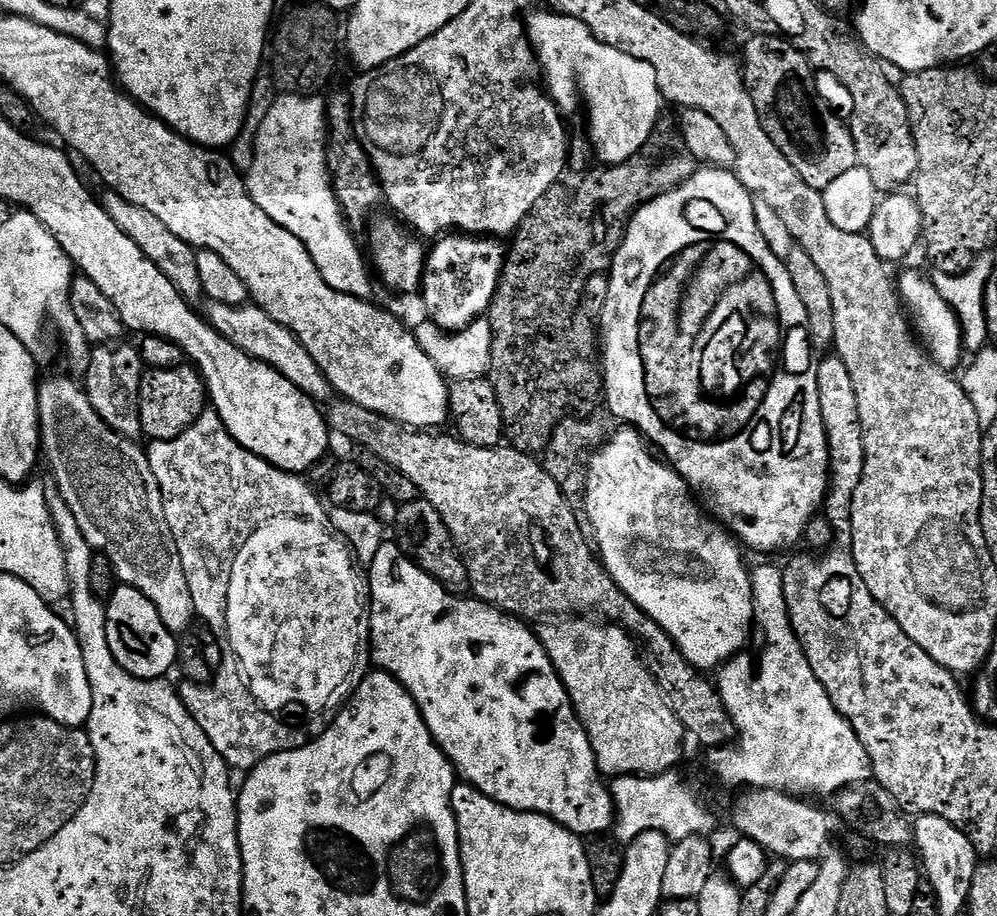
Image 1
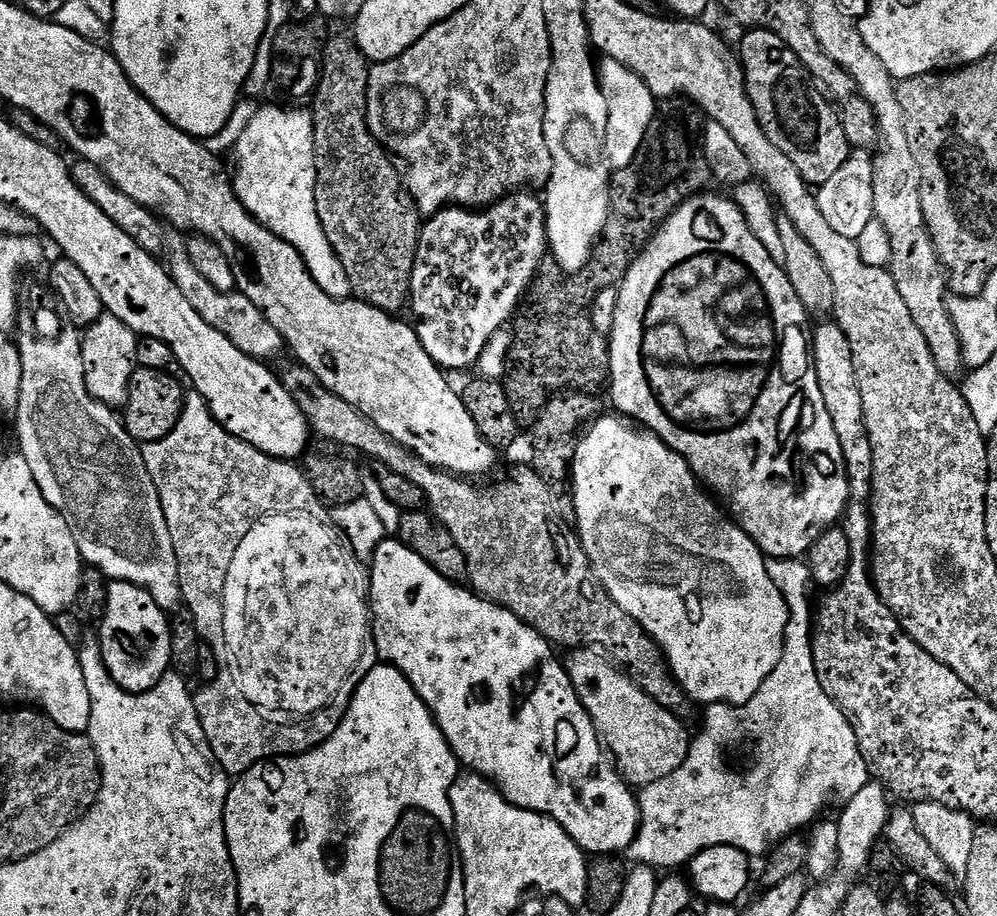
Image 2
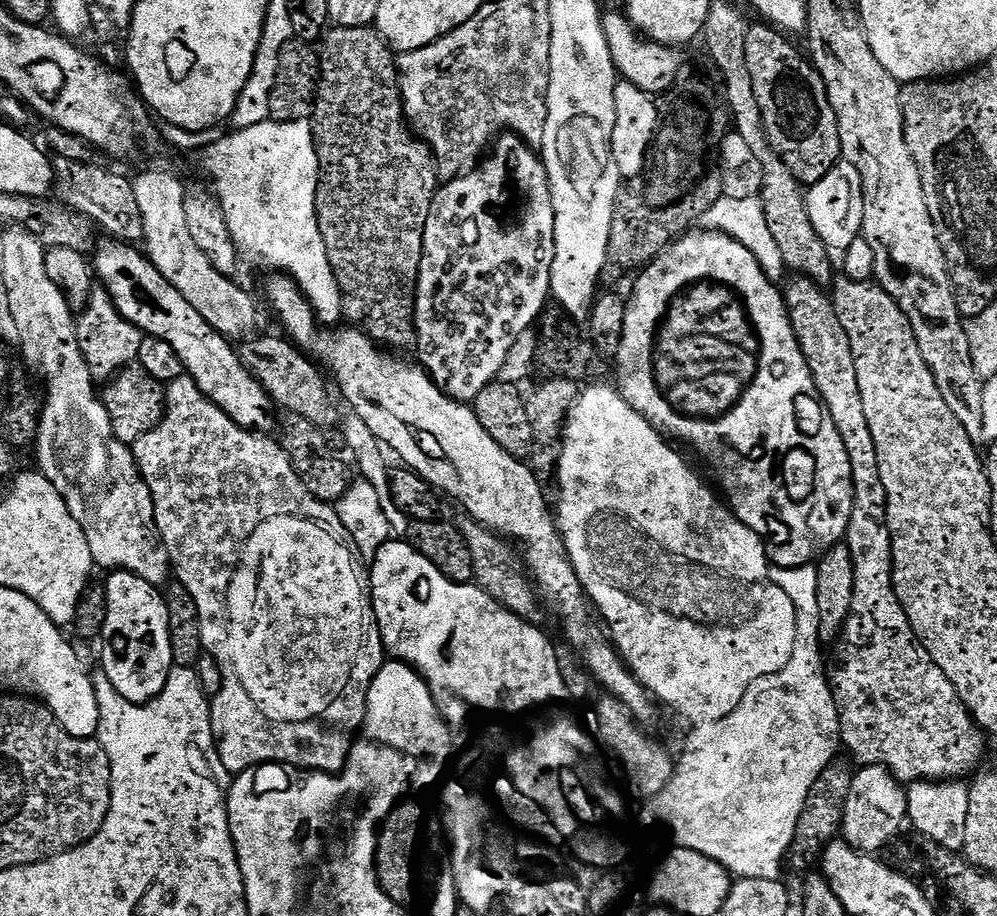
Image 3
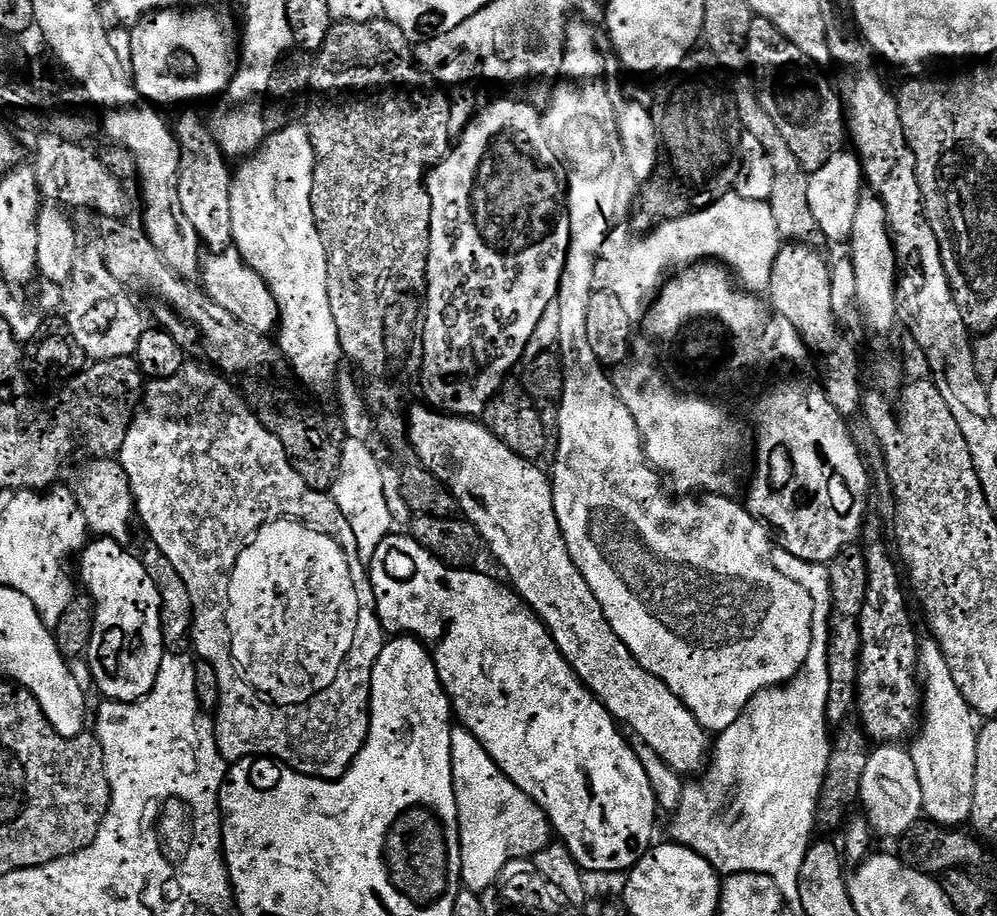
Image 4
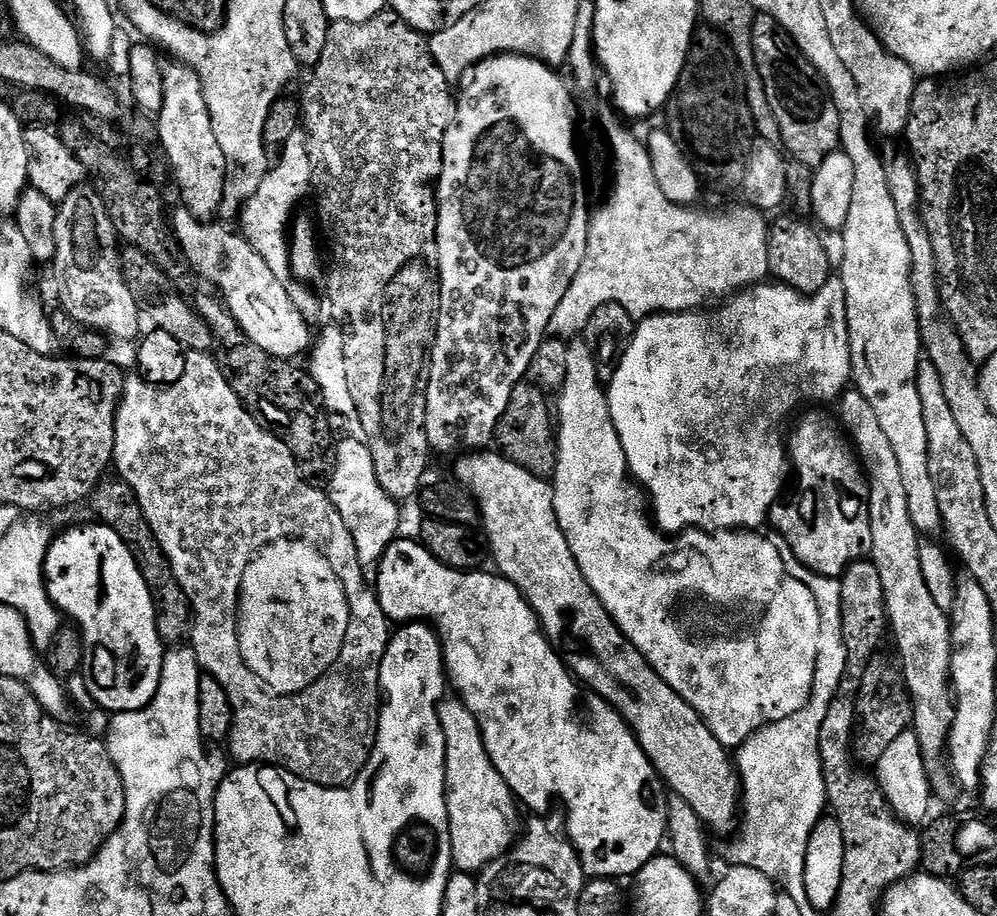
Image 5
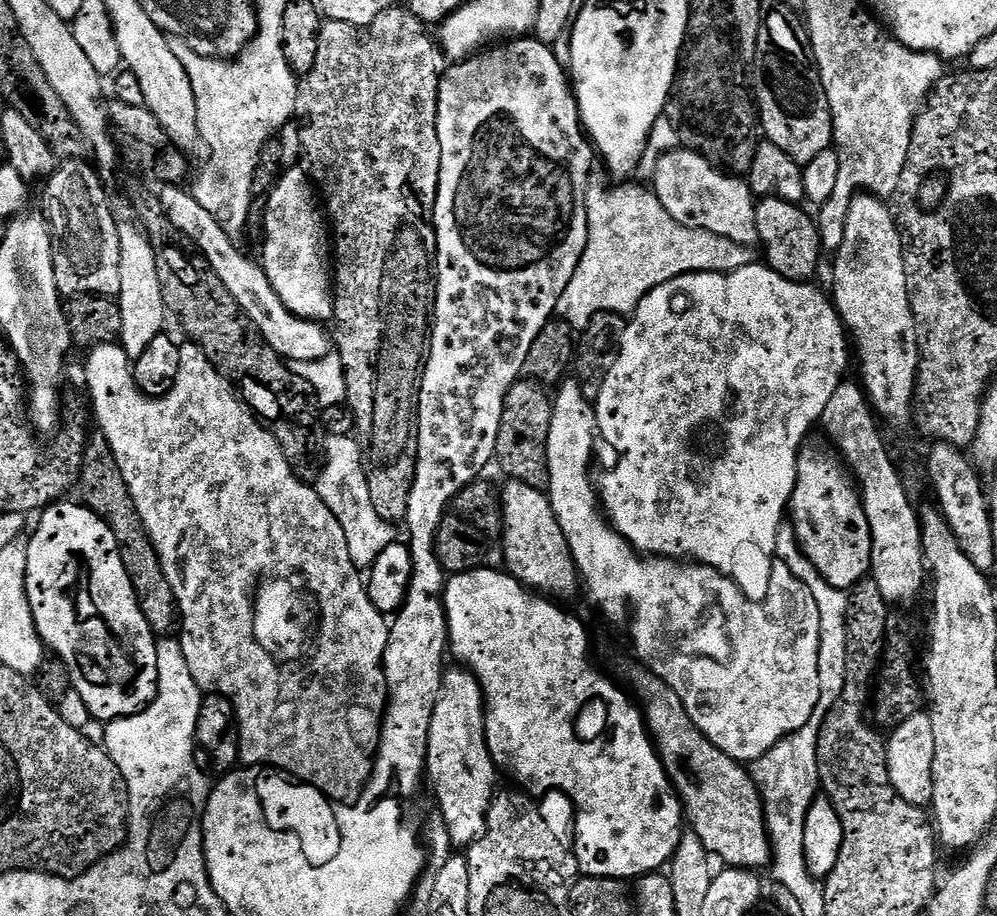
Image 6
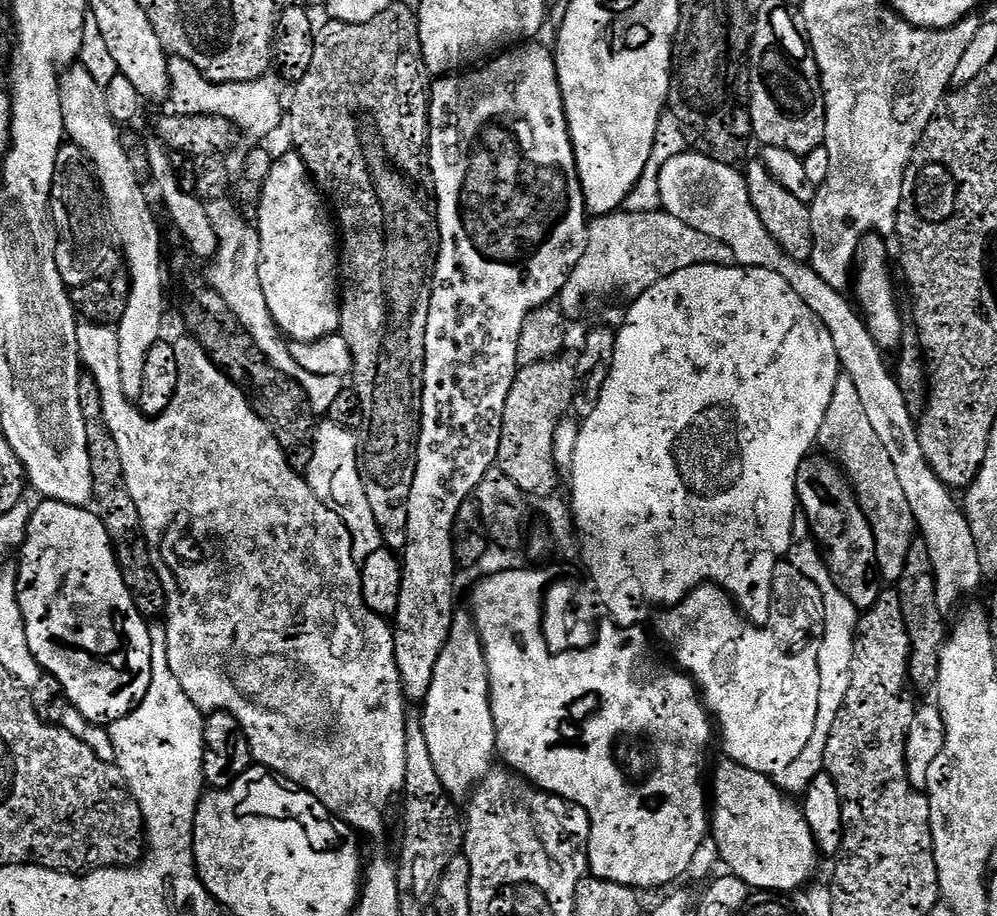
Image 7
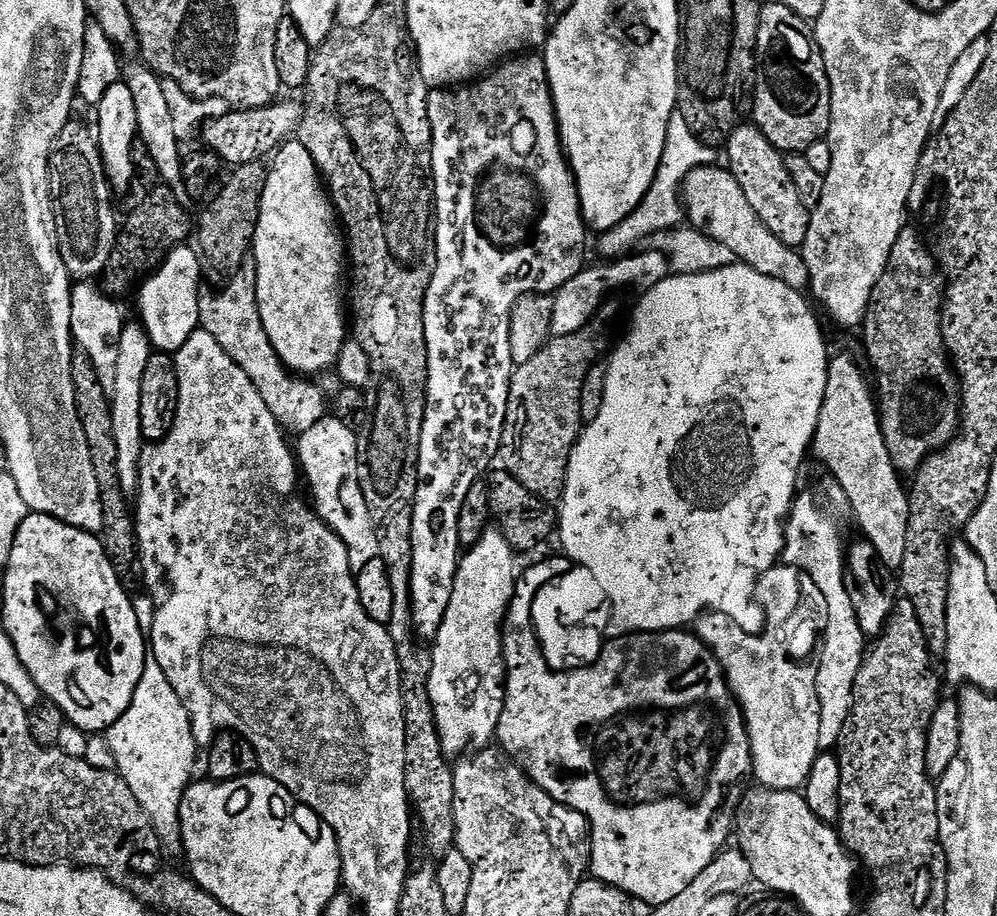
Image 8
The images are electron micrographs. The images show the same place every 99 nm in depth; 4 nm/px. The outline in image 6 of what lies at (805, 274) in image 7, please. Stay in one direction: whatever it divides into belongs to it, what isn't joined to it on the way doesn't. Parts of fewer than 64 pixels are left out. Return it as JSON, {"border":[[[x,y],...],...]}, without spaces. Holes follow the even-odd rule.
{"border":[[[691,150],[668,152],[655,161],[656,197],[666,206],[670,218],[687,228],[706,230],[722,238],[730,238],[745,246],[757,243],[756,205],[751,187],[739,175],[729,174],[716,167],[700,153]]]}

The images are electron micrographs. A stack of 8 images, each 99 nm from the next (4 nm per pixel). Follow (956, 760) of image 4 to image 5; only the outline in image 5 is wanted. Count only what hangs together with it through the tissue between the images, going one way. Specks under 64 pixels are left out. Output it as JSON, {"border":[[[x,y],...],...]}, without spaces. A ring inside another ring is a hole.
{"border":[[[845,391],[838,407],[839,423],[850,437],[866,473],[872,539],[870,559],[874,566],[878,566],[878,575],[882,577],[890,636],[896,639],[898,663],[904,669],[904,681],[912,699],[912,728],[920,743],[920,753],[924,756],[933,793],[937,797],[944,796],[954,788],[953,777],[946,767],[948,735],[956,713],[956,702],[948,679],[952,661],[952,621],[945,608],[934,602],[934,594],[930,594],[930,586],[926,586],[926,578],[922,574],[922,536],[910,518],[910,506],[906,502],[906,490],[902,487],[902,473],[898,471],[894,446],[890,446],[870,402],[866,402],[860,392]]]}

